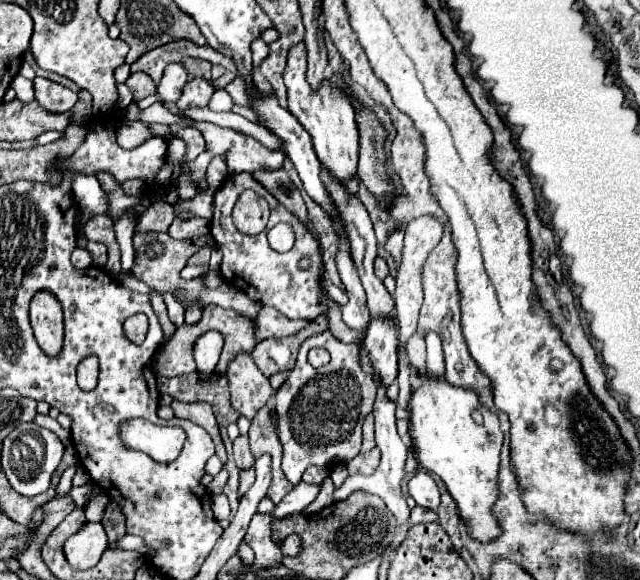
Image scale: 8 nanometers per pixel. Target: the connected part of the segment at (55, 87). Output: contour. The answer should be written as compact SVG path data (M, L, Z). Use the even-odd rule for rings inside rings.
M35 78L35 98L51 114L61 114L73 108L77 94L47 78Z

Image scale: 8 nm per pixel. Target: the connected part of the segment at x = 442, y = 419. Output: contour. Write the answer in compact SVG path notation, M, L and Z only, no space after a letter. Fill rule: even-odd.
M427 376L423 378L423 384L413 390L409 404L411 404L411 412L413 412L409 432L411 432L411 442L417 450L417 458L419 458L421 466L439 474L441 480L447 484L447 490L453 496L453 500L457 502L461 516L467 520L469 532L473 538L477 538L481 542L497 538L501 534L501 530L497 526L495 516L491 514L491 506L497 500L497 470L499 470L499 454L501 454L501 444L503 444L503 432L501 432L497 414L483 408L473 390L457 388L445 380L435 380L435 378L427 378ZM473 414L481 414L481 422L477 422L473 418Z

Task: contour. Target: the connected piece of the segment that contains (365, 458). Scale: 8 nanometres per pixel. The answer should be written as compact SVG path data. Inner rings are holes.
M375 447L369 454L359 454L355 460L349 462L349 474L373 474L380 464L381 452Z

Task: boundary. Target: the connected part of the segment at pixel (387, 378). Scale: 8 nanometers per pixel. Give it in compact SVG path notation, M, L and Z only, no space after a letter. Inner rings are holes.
M379 316L371 320L365 338L365 348L371 354L375 372L383 384L391 384L397 376L397 348L399 348L399 320L397 316Z

